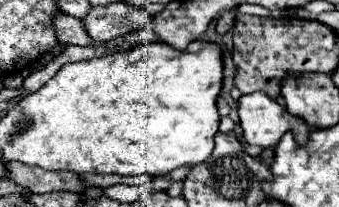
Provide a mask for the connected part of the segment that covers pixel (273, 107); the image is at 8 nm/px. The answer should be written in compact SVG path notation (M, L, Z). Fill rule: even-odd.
M263 91L241 95L239 121L243 129L243 139L249 145L259 147L275 147L287 131L293 131L299 141L305 141L309 131L303 119L291 115L275 99L263 95Z

